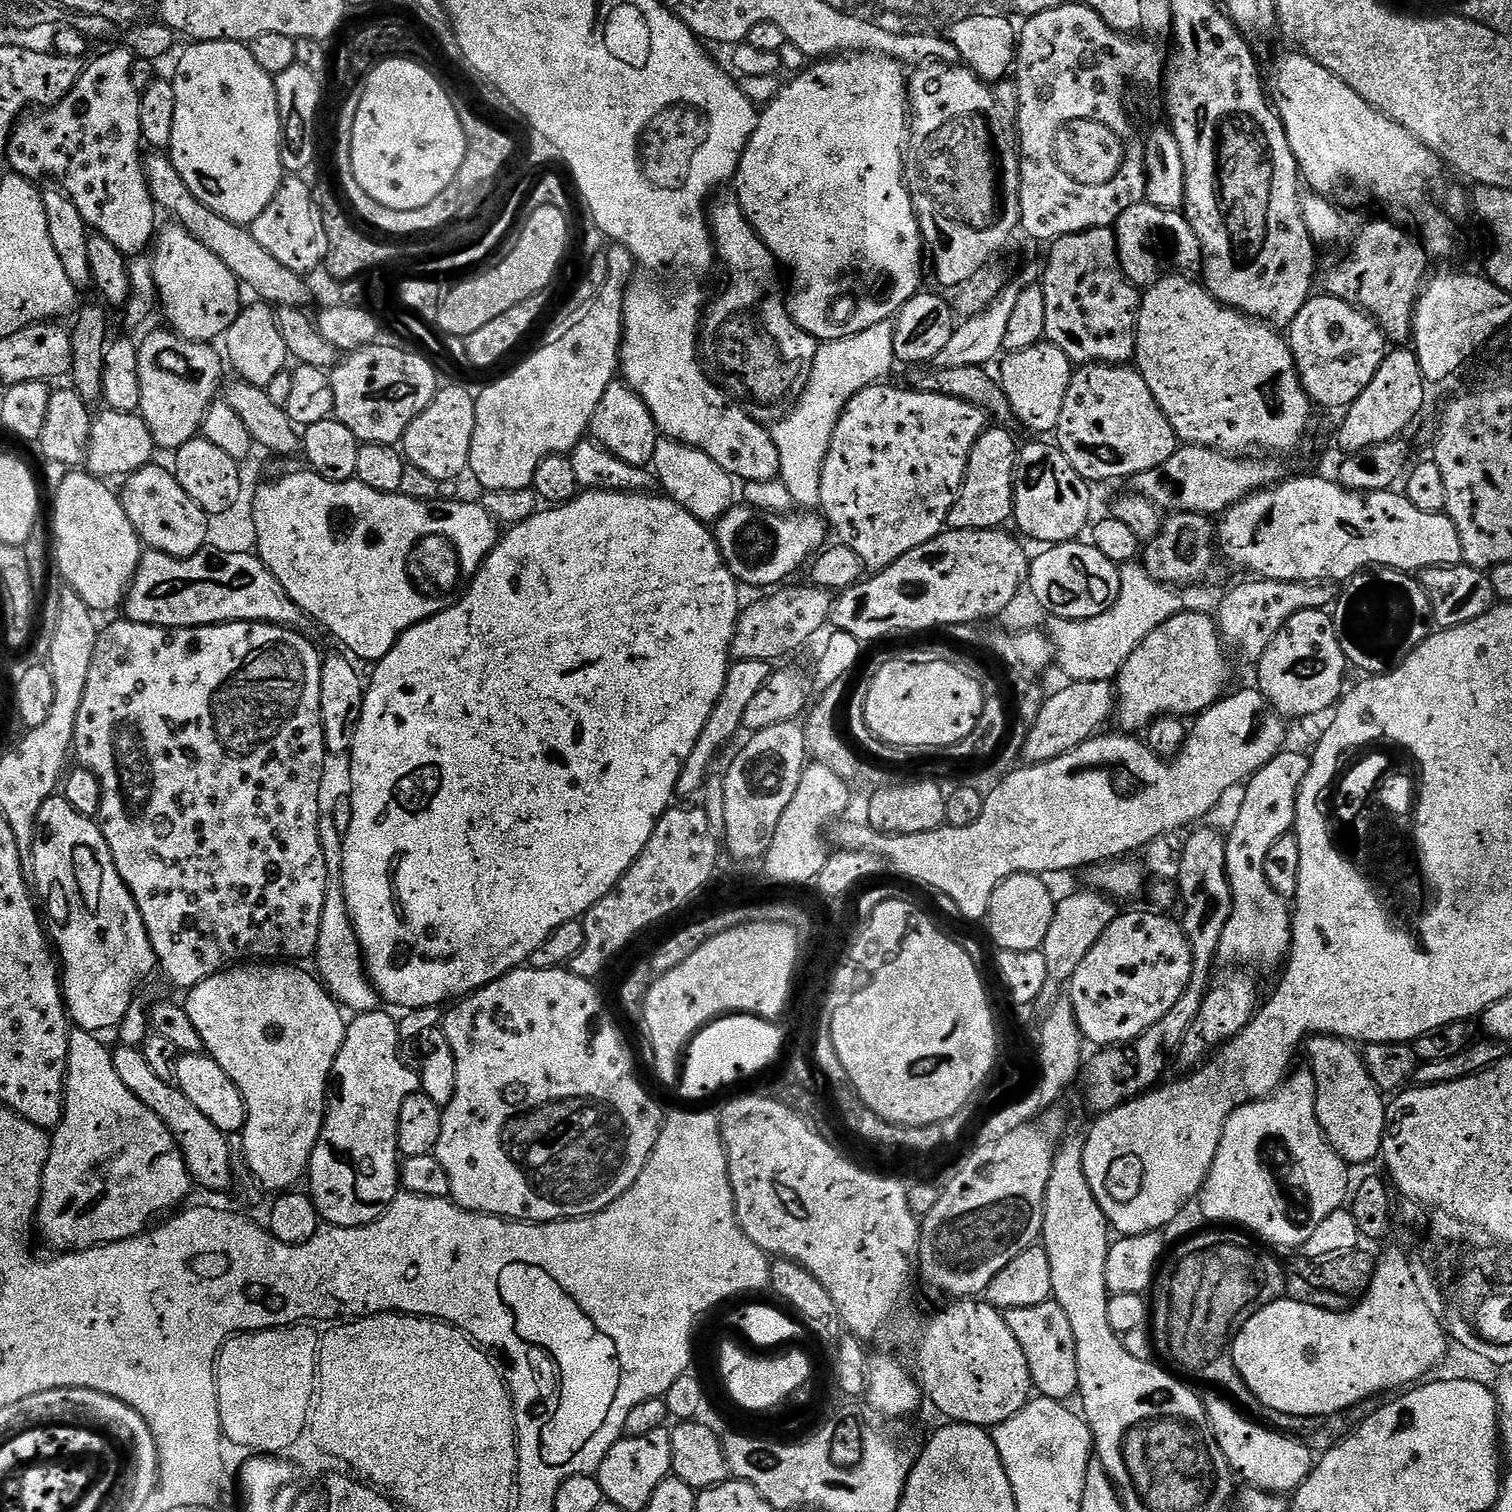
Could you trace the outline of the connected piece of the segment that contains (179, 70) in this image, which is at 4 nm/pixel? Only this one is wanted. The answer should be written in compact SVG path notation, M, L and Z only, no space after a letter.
M201 40L189 43L187 46L189 48L185 50L184 57L181 58L180 65L176 68L176 76L174 75L172 80L174 86L174 134L170 149L172 164L178 170L178 174L182 174L182 182L186 182L186 186L194 194L194 198L199 204L205 204L210 210L214 210L214 214L218 214L230 222L250 226L256 221L258 214L262 214L262 210L266 210L266 206L270 206L270 202L276 197L276 191L280 189L280 185L286 179L284 163L280 157L282 129L275 79L270 74L266 74L266 70L262 70L262 66L258 66L258 62L254 62L254 54L250 54L248 44L239 40Z

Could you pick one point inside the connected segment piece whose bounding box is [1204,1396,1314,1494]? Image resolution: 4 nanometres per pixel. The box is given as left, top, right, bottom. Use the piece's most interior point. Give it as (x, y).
(1276, 1462)

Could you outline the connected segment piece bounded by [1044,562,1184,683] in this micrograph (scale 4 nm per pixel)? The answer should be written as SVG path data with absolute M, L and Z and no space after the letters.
M1133 562L1124 564L1119 567L1119 596L1115 605L1105 614L1100 614L1096 618L1086 620L1074 620L1058 618L1057 616L1049 617L1044 626L1045 633L1052 643L1055 650L1054 656L1057 667L1061 668L1065 679L1076 683L1078 681L1111 681L1115 679L1120 672L1126 659L1134 652L1138 645L1151 634L1162 622L1166 622L1172 616L1179 613L1184 604L1177 592L1169 585L1159 584L1156 579L1150 578L1150 574L1141 563Z

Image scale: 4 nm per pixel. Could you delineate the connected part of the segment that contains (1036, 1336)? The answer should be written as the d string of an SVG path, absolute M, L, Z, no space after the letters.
M1047 1300L1038 1306L1026 1306L1025 1308L1011 1308L1004 1313L1006 1326L1010 1326L1010 1334L1018 1338L1018 1346L1022 1346L1022 1354L1026 1354L1026 1366L1030 1370L1033 1389L1041 1397L1058 1401L1071 1401L1078 1392L1078 1354L1074 1342L1074 1330L1070 1330L1070 1322L1062 1306L1058 1306L1055 1300Z

